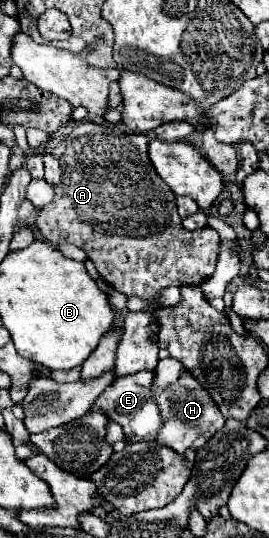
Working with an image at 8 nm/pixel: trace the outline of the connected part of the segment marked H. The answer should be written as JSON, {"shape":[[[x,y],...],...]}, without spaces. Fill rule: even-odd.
{"shape":[[[172,357],[158,361],[154,369],[152,397],[156,399],[162,415],[162,429],[156,435],[156,443],[166,445],[176,453],[184,453],[188,449],[202,449],[206,441],[226,423],[218,405],[214,405],[210,393],[206,393],[206,389],[202,389],[202,385],[192,377],[192,373]]]}

